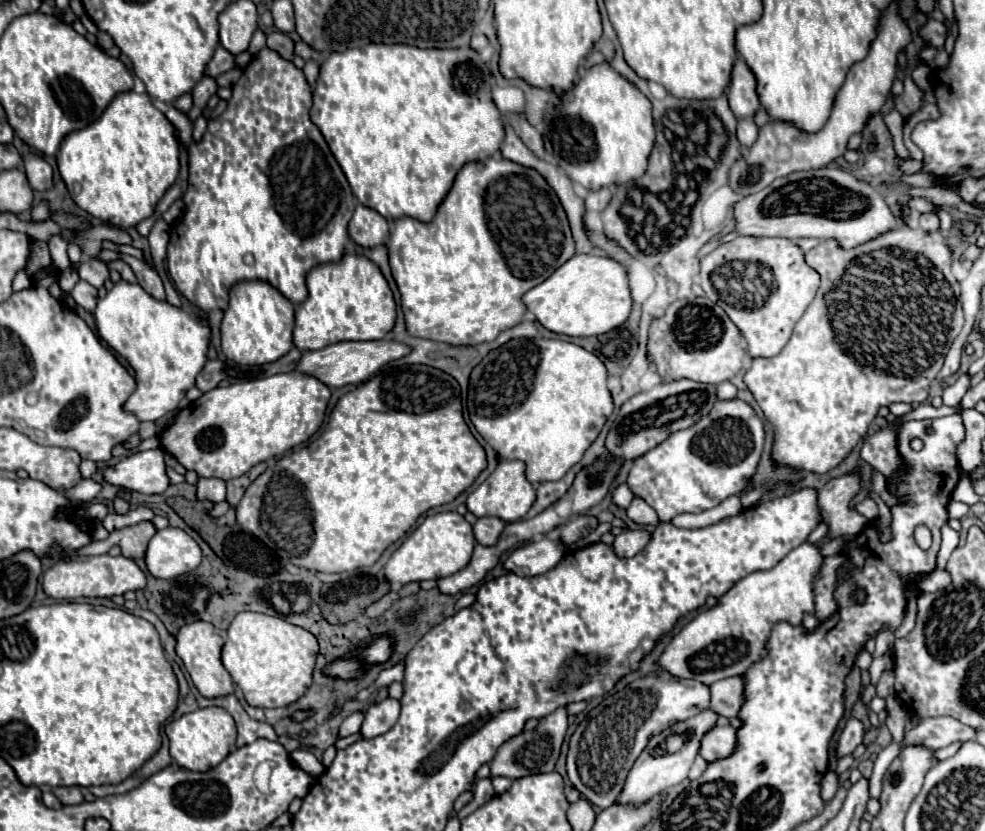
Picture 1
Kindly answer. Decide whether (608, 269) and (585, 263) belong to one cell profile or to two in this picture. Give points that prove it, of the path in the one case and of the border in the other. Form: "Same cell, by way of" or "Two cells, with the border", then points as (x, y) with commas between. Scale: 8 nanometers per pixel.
Same cell, by way of (597, 267)

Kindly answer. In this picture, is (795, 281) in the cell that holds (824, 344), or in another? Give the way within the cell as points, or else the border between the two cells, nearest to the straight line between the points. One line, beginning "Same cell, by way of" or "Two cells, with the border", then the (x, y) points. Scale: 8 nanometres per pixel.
Two cells, with the border (791, 338), (795, 325), (813, 302), (821, 284), (820, 275), (816, 270), (810, 268), (809, 264), (806, 264), (804, 255)

